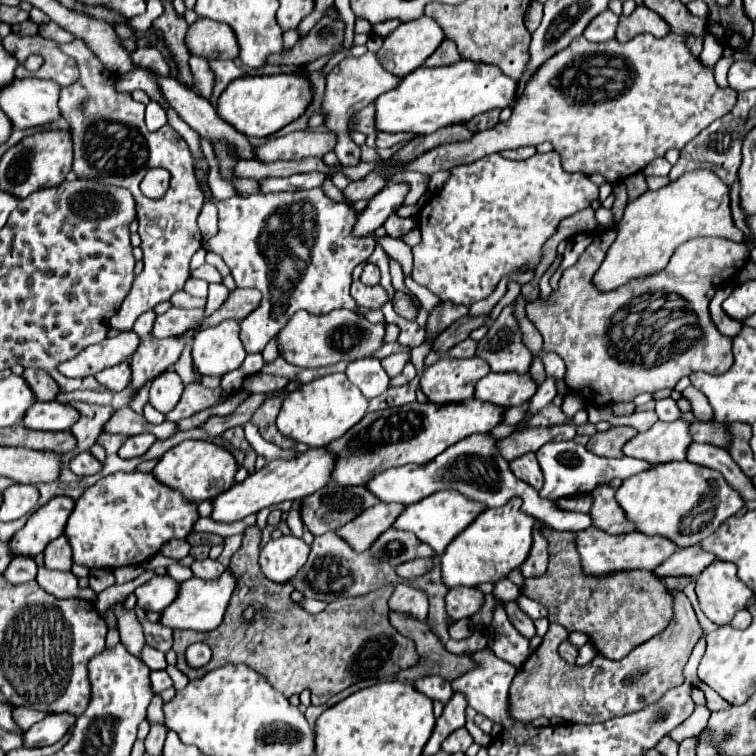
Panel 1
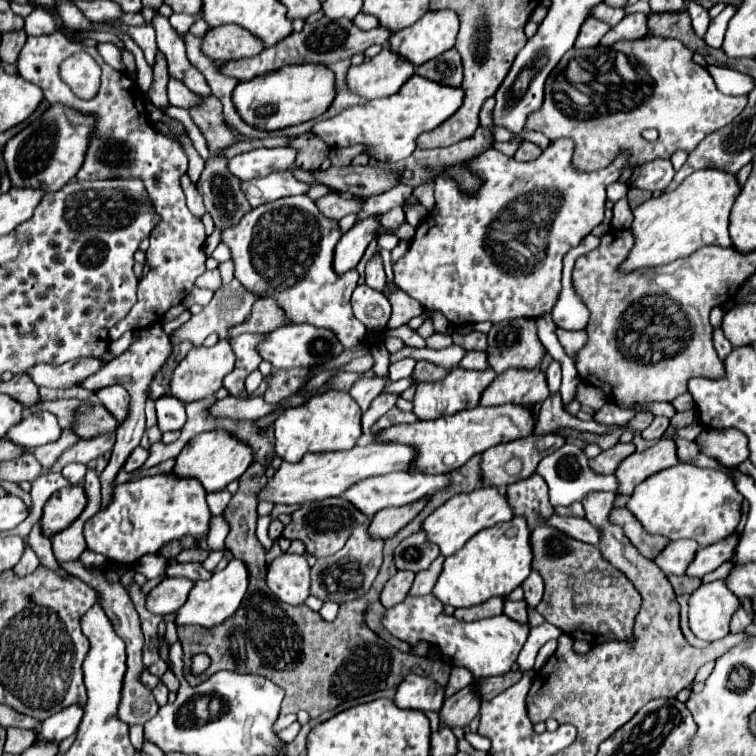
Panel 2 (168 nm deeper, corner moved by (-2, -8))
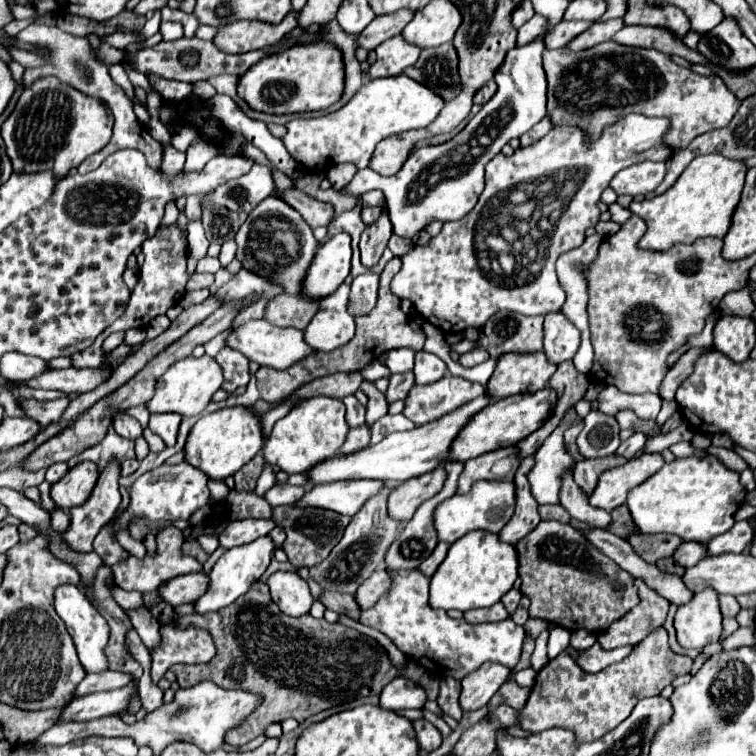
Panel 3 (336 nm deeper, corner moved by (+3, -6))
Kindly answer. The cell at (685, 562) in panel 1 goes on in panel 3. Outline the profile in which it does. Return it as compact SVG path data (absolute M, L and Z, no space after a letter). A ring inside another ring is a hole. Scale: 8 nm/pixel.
M741 520L741 522L735 522L729 532L709 540L707 542L707 554L709 556L719 556L725 552L737 554L737 552L743 552L751 540L753 540L753 528L749 526L747 520Z

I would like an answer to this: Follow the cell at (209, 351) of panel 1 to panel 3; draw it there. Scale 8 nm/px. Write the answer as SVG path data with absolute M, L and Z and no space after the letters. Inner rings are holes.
M203 354L201 358L187 356L173 366L157 380L155 396L147 402L149 412L177 412L181 416L197 416L205 410L205 406L211 402L211 396L221 388L223 384L223 372L217 360L209 354Z

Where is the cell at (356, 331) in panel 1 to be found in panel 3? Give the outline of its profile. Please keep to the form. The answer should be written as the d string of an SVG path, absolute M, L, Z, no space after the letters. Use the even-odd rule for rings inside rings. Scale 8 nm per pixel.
M253 320L253 322L247 322L239 328L235 328L231 332L231 336L227 338L227 346L243 352L249 360L261 364L261 366L271 366L271 368L279 368L279 370L285 370L289 368L291 364L303 360L305 356L313 354L315 350L309 348L309 344L305 344L305 338L303 338L303 330L297 330L297 328L279 328L279 326L273 326L265 320Z

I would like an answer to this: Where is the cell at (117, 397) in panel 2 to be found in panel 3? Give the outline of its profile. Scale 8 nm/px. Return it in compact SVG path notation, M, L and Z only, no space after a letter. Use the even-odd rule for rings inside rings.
M121 410L113 414L113 428L123 438L133 438L135 440L143 434L141 424L137 420L133 420L133 416L129 416L127 412L121 412Z

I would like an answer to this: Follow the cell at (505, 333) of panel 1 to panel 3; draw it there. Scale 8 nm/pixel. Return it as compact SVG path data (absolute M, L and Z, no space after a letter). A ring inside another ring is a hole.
M497 312L481 328L479 346L489 352L491 358L499 358L509 352L533 354L543 350L543 316L523 316L515 312Z

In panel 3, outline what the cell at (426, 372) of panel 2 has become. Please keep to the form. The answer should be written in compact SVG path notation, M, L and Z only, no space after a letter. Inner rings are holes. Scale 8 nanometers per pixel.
M409 370L409 372L405 372L405 374L393 374L393 376L389 378L389 388L387 388L387 392L385 392L387 400L389 400L389 402L405 400L413 384L415 384L415 374L413 374L413 370Z

